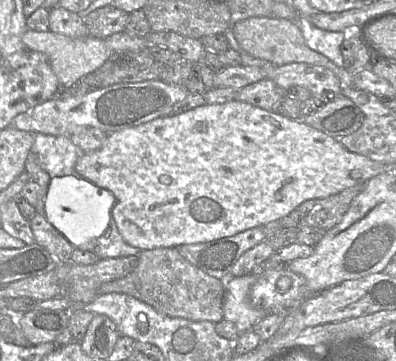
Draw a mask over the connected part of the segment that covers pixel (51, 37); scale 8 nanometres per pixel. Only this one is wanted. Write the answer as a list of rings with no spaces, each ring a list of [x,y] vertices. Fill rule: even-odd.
[[[27,29],[22,41],[26,49],[40,52],[46,56],[58,79],[60,88],[69,88],[88,74],[96,71],[108,60],[113,52],[142,51],[148,47],[145,37],[131,36],[124,31],[115,33],[103,40],[90,35],[81,38],[69,38],[50,30],[40,32]]]

